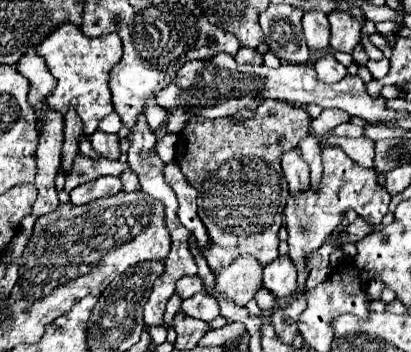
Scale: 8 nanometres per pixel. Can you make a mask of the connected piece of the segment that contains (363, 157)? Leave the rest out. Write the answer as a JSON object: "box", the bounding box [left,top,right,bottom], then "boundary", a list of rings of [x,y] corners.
{"box":[326,135,374,167],"boundary":[[[332,135],[328,141],[326,141],[328,147],[342,147],[344,153],[354,159],[358,165],[362,167],[372,167],[372,161],[374,161],[374,141],[368,139],[368,137],[356,137],[356,139],[348,139],[348,137],[336,137]]]}

